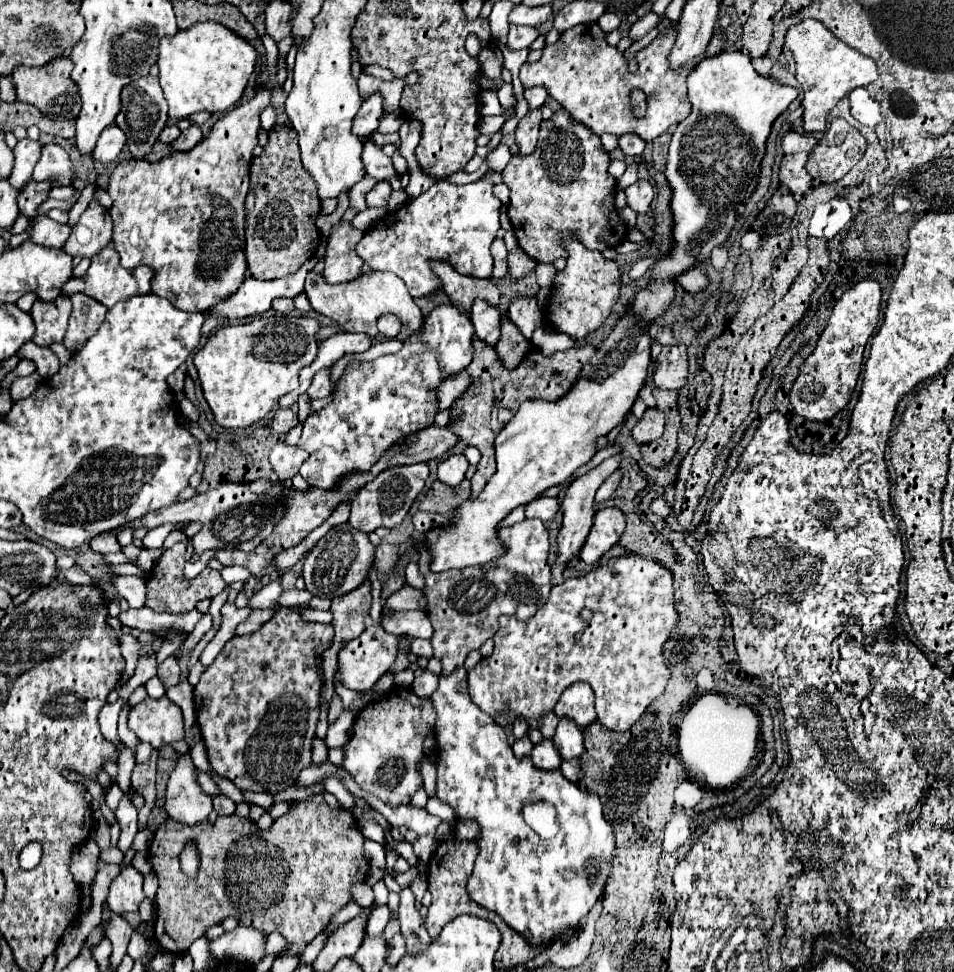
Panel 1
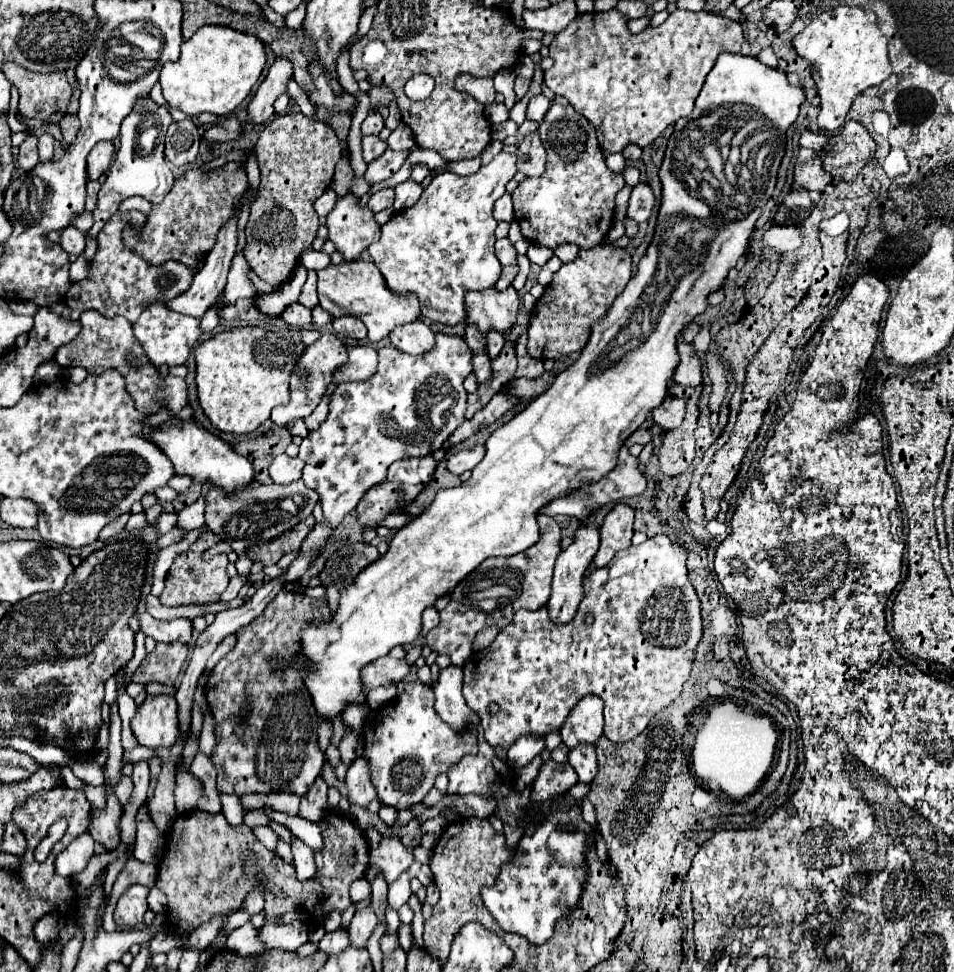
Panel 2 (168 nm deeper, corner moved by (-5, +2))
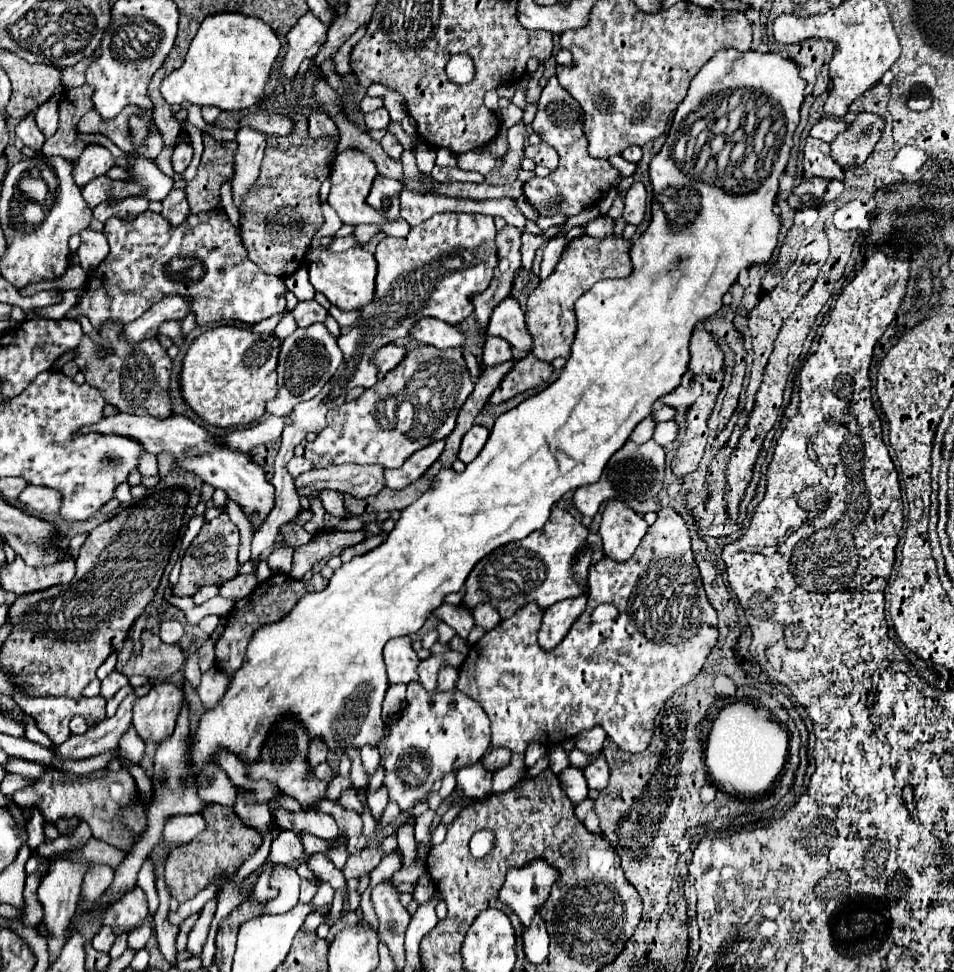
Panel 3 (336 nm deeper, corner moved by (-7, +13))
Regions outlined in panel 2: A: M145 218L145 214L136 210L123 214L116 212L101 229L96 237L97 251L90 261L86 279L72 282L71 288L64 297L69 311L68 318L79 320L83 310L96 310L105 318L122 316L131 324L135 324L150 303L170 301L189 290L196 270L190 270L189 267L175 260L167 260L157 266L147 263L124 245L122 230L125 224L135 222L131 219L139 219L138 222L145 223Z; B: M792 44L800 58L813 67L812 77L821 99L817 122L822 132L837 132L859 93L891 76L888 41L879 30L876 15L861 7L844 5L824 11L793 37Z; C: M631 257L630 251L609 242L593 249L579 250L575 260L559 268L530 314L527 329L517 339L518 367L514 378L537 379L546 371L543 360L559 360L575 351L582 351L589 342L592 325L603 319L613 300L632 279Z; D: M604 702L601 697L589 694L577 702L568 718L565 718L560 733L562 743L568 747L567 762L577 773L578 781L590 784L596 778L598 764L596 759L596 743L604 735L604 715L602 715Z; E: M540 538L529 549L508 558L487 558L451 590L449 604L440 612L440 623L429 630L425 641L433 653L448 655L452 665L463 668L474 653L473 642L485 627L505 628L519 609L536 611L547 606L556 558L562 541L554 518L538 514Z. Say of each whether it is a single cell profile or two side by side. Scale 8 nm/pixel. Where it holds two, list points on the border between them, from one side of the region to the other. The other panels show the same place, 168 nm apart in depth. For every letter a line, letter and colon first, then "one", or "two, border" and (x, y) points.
A: one
B: one
C: two, border (527, 327), (526, 350), (531, 356), (542, 360)
D: two, border (595, 746), (588, 742), (581, 742), (568, 748)
E: one

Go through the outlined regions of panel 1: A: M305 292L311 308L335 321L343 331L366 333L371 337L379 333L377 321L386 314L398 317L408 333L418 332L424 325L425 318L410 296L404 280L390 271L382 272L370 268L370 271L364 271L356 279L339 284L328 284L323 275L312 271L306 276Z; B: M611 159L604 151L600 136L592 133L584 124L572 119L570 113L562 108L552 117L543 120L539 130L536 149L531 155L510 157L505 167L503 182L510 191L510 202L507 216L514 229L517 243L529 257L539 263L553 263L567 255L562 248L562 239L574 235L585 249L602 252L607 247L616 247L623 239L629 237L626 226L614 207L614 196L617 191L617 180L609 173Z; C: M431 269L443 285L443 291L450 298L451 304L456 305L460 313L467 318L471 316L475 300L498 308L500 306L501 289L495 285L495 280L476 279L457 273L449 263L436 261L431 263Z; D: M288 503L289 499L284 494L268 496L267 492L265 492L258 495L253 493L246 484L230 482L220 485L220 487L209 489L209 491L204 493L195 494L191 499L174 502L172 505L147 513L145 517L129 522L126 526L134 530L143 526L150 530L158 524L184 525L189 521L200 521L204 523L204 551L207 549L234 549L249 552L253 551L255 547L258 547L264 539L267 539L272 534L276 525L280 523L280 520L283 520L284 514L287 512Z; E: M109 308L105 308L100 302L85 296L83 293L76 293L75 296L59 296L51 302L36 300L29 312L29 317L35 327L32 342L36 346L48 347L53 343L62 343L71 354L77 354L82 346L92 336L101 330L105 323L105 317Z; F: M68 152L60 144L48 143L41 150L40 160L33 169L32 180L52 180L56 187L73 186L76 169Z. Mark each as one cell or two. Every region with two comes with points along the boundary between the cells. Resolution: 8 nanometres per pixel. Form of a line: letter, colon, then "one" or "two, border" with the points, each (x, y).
A: one
B: one
C: one
D: one
E: two, border (69, 297), (72, 308), (62, 343)
F: one

